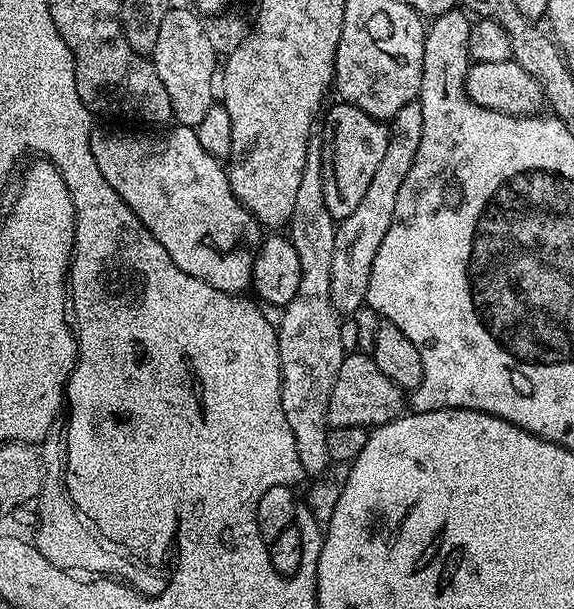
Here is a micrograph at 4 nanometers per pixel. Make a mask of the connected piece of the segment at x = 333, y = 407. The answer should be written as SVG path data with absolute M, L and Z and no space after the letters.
M346 353L343 364L339 364L339 376L327 404L326 423L334 426L379 427L395 422L407 410L406 391L400 390L394 382L387 380L368 353Z

